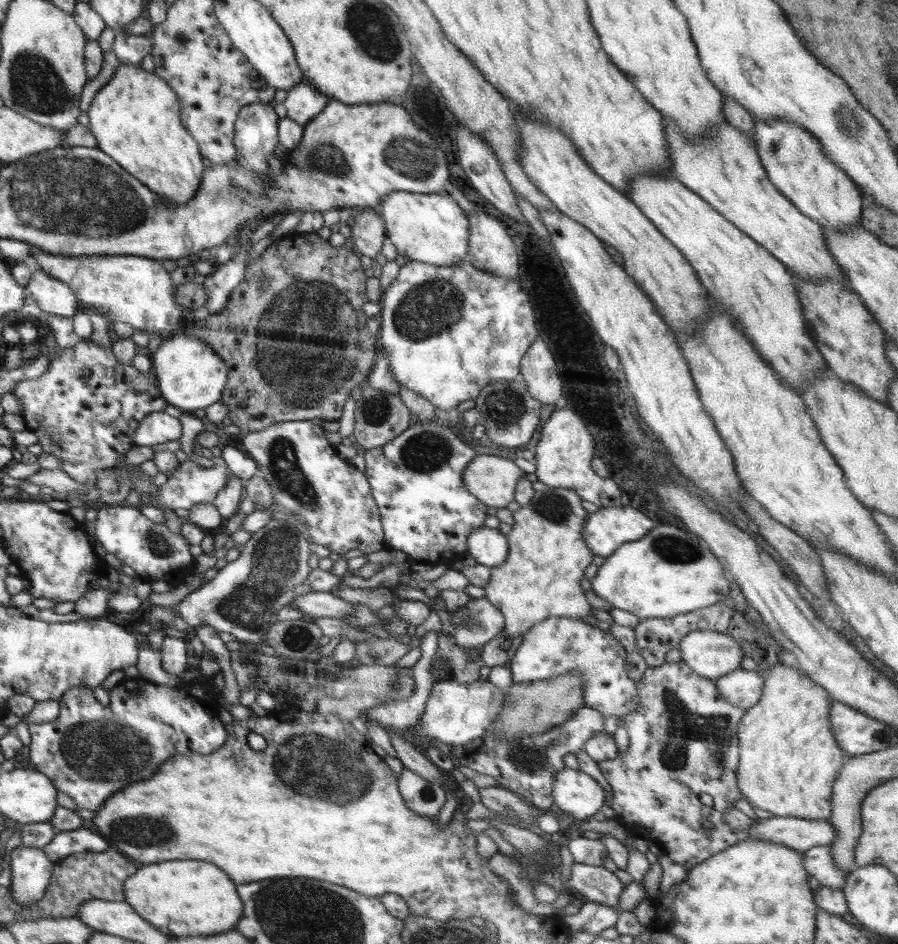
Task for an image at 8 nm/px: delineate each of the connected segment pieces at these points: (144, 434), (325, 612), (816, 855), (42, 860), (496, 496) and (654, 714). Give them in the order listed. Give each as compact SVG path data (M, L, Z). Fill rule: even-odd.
M165 411L153 412L142 420L139 430L136 432L134 446L156 446L178 440L182 436L182 426L178 418L169 416Z
M331 591L312 592L297 596L289 606L301 610L306 617L346 619L353 616L353 603L332 595Z
M816 845L803 853L802 866L821 885L842 888L848 872L837 867L831 857L831 845Z
M18 846L7 859L10 865L11 884L14 901L18 905L30 905L40 901L47 891L46 886L53 878L52 860L44 848Z
M486 452L485 455L474 457L471 463L465 468L462 473L463 487L483 502L488 507L504 508L510 502L515 500L515 488L519 483L522 475L526 475L514 460L509 460L496 455L490 455Z
M684 661L676 662L675 664L662 664L660 667L648 667L643 674L640 682L636 683L638 692L638 706L628 714L621 717L621 724L625 727L629 734L629 746L625 751L619 753L619 757L606 762L598 762L598 768L602 771L604 778L612 787L612 794L606 794L605 802L614 810L615 818L622 822L625 827L633 827L633 834L642 836L644 839L658 844L664 854L676 864L681 864L684 868L691 869L693 866L699 865L710 856L718 854L735 844L738 844L741 837L732 832L731 828L725 824L725 812L730 807L734 806L735 800L742 798L742 793L737 785L737 768L739 764L739 750L737 739L737 726L742 716L746 712L744 708L738 708L736 704L730 704L726 699L720 697L716 682L714 679L707 679L703 676L698 676ZM701 794L710 794L713 798L714 805L708 807L700 801ZM704 822L712 822L713 829L704 829Z

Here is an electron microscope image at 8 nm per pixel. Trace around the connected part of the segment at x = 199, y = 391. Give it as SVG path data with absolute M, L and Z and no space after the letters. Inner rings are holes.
M182 332L174 333L163 340L153 358L152 372L167 404L177 406L183 412L192 412L205 409L221 399L228 380L228 367L206 341Z

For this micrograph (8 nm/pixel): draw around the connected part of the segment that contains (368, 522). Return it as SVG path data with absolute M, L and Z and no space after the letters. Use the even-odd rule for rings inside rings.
M300 420L249 432L241 442L256 461L258 474L271 488L272 501L306 524L314 545L322 544L341 554L354 548L366 554L387 548L381 514L368 479L353 464L338 457L336 446L324 434L321 426Z

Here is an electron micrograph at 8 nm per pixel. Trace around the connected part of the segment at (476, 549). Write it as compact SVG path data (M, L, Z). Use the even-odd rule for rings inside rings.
M477 528L468 535L467 551L477 563L491 567L500 566L509 551L507 535L495 528Z

